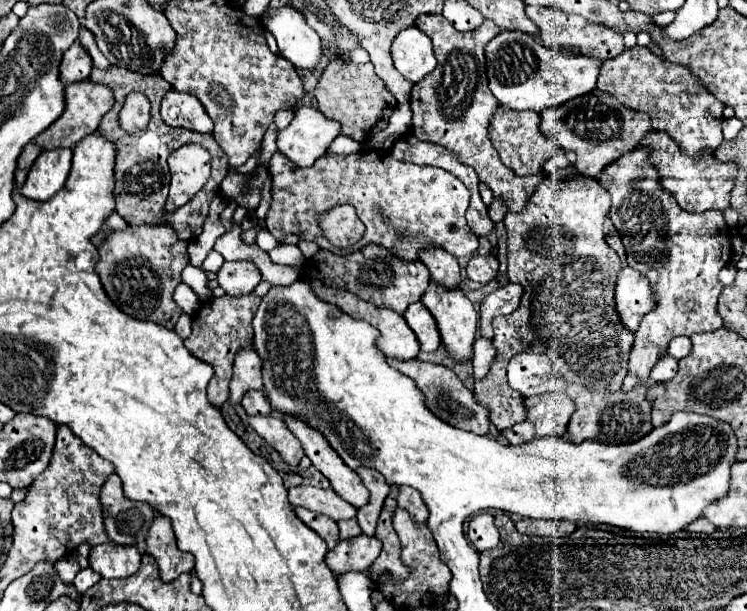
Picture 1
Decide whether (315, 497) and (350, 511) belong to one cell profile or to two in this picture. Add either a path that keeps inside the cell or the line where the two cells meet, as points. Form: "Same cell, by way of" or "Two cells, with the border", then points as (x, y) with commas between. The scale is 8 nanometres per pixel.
Same cell, by way of (342, 507)

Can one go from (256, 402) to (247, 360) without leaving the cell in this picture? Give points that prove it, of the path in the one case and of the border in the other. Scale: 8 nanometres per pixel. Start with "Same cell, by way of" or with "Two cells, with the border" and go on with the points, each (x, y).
Two cells, with the border (240, 404), (241, 400), (245, 397), (245, 394), (249, 393), (251, 390), (264, 390)

